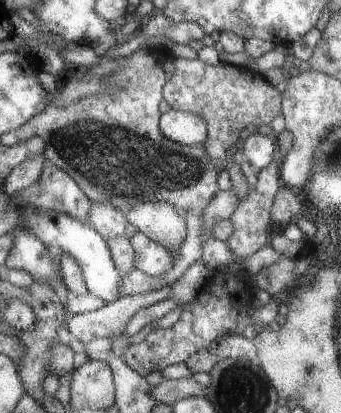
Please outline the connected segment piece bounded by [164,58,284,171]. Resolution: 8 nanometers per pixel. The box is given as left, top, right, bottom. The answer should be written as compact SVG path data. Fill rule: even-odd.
M175 58L175 72L164 88L164 97L171 108L198 113L208 121L208 134L205 146L221 170L226 170L226 152L231 146L238 145L241 132L251 125L270 125L279 114L283 113L284 92L279 92L273 84L264 79L263 74L245 66L226 64L220 61L216 66L205 64L201 60Z

